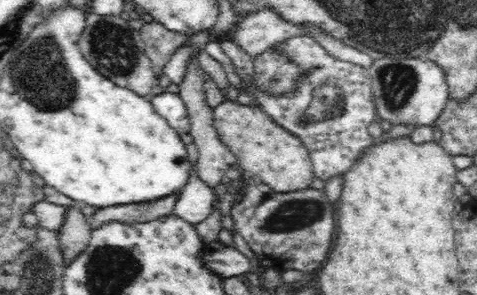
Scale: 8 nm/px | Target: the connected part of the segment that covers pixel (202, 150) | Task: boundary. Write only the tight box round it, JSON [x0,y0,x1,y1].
[178,54,237,188]

